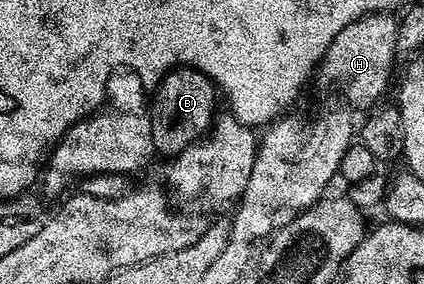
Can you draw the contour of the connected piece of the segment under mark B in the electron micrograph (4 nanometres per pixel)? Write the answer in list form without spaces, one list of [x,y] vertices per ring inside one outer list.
[[[179,66],[167,72],[157,88],[153,89],[152,96],[154,101],[151,99],[148,104],[150,133],[155,153],[159,157],[162,155],[173,158],[188,146],[198,143],[209,133],[216,119],[216,111],[214,112],[216,85],[197,68]]]

